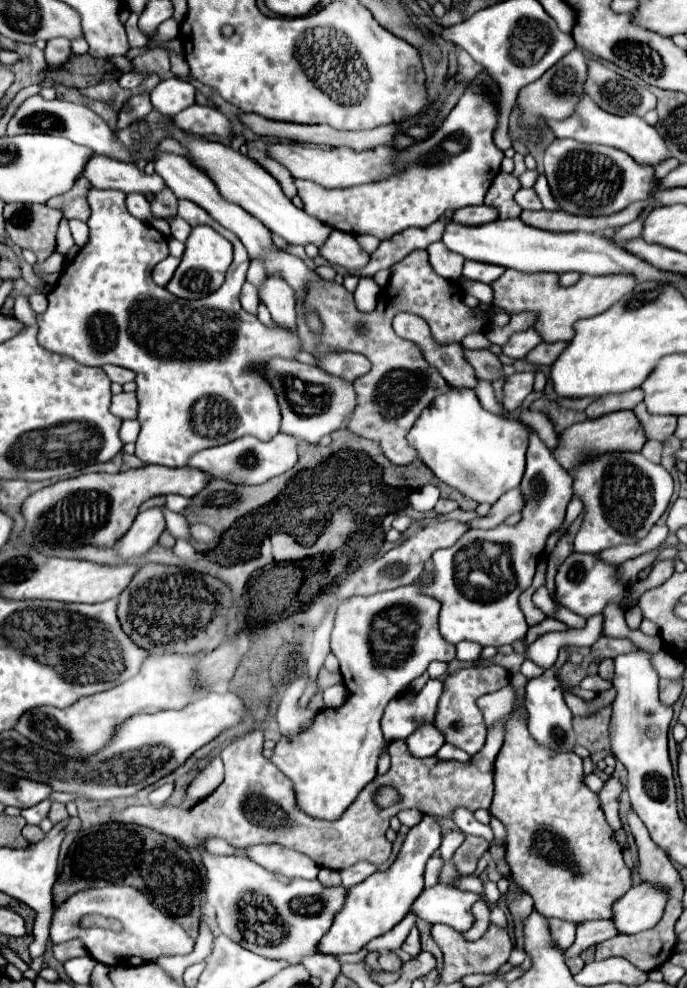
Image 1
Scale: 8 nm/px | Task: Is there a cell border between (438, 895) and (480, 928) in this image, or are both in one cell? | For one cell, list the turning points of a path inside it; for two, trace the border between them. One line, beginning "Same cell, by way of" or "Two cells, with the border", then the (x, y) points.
Two cells, with the border (463, 933), (467, 933), (474, 926), (475, 917), (472, 911), (472, 907), (482, 897)

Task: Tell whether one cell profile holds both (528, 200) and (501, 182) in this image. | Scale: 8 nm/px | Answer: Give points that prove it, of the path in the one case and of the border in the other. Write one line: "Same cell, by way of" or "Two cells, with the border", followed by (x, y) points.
Two cells, with the border (522, 187), (515, 194), (514, 197), (515, 202), (519, 204), (519, 206), (521, 206), (522, 210)

